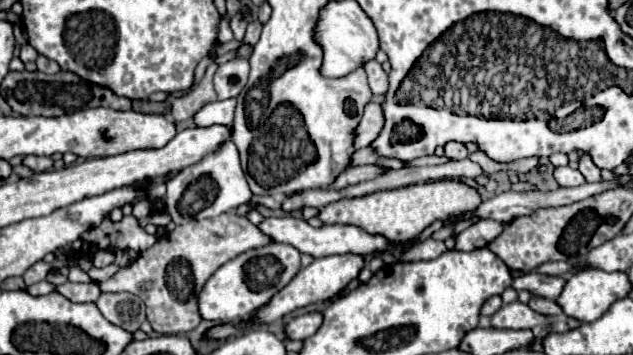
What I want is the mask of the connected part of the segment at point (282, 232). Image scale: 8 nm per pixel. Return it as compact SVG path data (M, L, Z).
M283 217L283 219L265 219L259 229L269 235L273 241L277 243L289 243L293 245L295 249L299 249L301 253L307 253L311 257L327 257L327 255L341 255L341 253L355 253L355 255L371 255L371 253L377 253L379 251L379 245L377 245L377 235L371 235L367 233L365 229L359 229L355 225L321 225L319 229L317 227L311 227L305 219L297 219L297 217Z

